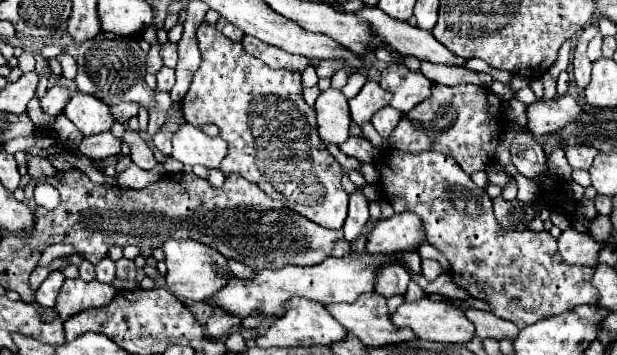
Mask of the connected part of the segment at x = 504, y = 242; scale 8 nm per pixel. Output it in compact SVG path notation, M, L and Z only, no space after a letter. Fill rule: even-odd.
M388 149L386 155L378 161L380 169L380 187L390 205L396 213L416 213L424 225L428 243L438 249L450 263L450 275L454 283L464 289L470 297L482 299L490 305L490 311L506 321L512 321L520 329L526 325L532 325L540 319L560 315L564 311L570 311L578 305L596 305L598 303L598 289L592 285L594 269L590 267L578 267L558 261L558 245L556 239L548 231L534 233L530 229L526 231L506 231L498 225L494 211L492 211L492 199L488 197L486 189L472 183L472 179L460 169L454 159L448 155L428 151L422 155L410 155L398 149Z

